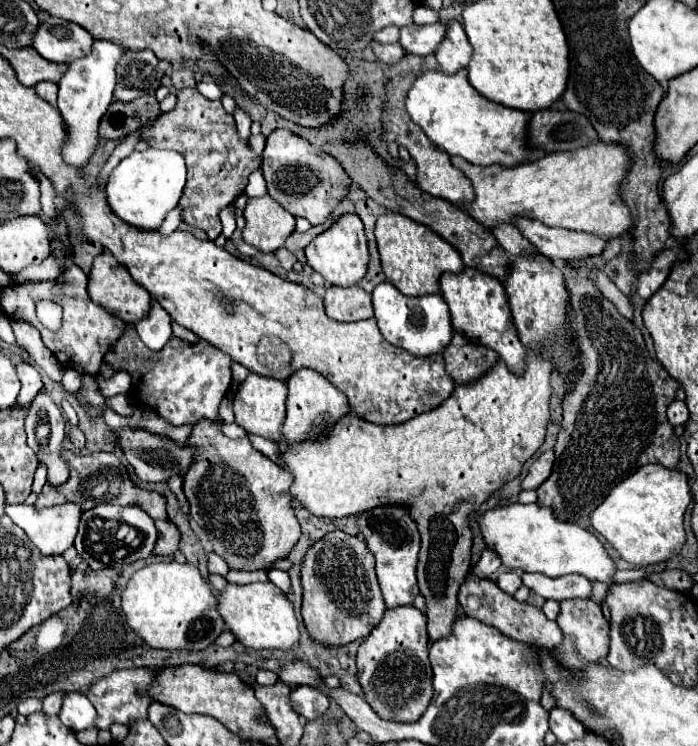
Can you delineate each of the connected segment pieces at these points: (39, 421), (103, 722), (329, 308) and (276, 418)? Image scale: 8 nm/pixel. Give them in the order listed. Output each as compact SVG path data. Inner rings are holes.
M47 390L39 392L37 398L31 402L25 418L25 432L27 444L33 448L37 458L49 468L47 482L53 482L53 486L63 484L69 478L67 464L61 458L65 420L59 406L53 402Z
M131 668L131 670L115 670L113 674L99 678L97 682L93 682L93 686L89 688L87 698L91 700L91 704L97 710L97 728L99 730L109 730L111 724L119 722L125 726L131 726L135 720L139 718L147 718L147 706L151 704L151 698L147 694L141 694L141 690L149 688L155 682L155 672L157 670L149 670L149 668Z
M329 286L325 292L325 312L331 320L337 322L359 322L365 318L373 318L371 294L363 288L339 288Z
M249 374L241 384L237 394L233 396L233 410L235 410L235 422L243 426L247 432L263 436L263 438L279 438L281 436L281 424L285 420L285 398L287 398L287 384L275 378Z

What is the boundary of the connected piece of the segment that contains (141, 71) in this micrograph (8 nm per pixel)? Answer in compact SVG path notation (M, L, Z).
M127 50L117 66L115 98L129 102L143 94L153 94L161 84L157 64L159 60L151 50Z

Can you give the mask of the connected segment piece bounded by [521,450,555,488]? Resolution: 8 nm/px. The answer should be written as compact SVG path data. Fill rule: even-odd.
M545 450L529 468L529 474L525 476L525 480L521 482L523 488L537 488L541 486L541 482L545 482L553 470L553 462L555 462L555 452L553 450Z

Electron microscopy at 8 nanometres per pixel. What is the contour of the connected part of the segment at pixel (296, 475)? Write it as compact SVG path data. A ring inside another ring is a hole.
M533 346L527 348L525 370L521 374L513 374L499 358L495 366L485 372L485 376L467 384L457 384L455 392L445 402L441 402L441 406L403 424L371 424L363 418L357 418L353 412L347 412L325 434L317 434L303 442L285 444L285 450L281 452L285 468L293 474L293 486L289 492L311 514L343 518L383 504L403 504L411 508L411 516L417 520L421 532L417 580L419 590L427 600L425 614L429 644L447 638L453 632L453 622L457 618L459 606L457 592L471 570L471 514L477 510L477 506L485 504L487 498L505 482L517 478L523 464L539 450L545 440L545 430L549 424L549 400L553 392L553 370L555 364L545 354L545 350Z

